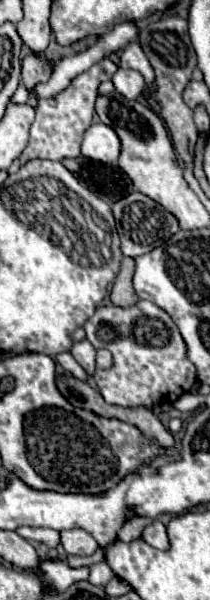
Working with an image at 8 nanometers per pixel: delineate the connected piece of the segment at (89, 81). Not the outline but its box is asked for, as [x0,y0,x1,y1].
[20,57,118,163]

